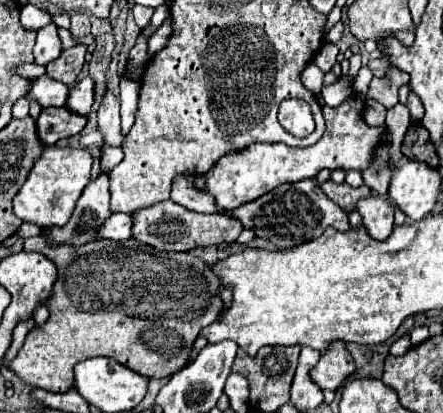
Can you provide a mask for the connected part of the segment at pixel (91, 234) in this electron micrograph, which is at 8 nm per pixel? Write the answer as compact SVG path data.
M101 171L97 179L91 179L77 201L77 207L63 227L49 227L45 231L45 241L51 247L71 245L75 249L97 239L99 227L111 217L111 191L109 173Z

